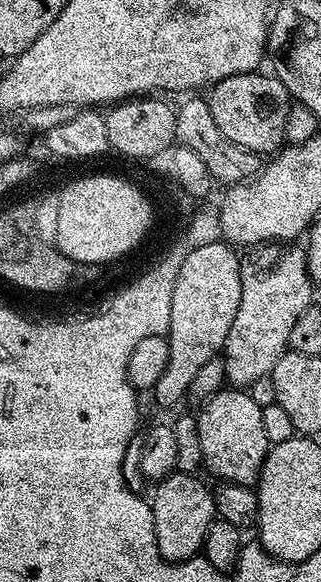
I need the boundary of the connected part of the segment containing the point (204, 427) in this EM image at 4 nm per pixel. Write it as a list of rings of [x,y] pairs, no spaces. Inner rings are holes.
[[[231,386],[221,388],[199,408],[196,421],[198,439],[202,441],[203,467],[209,468],[217,476],[217,481],[255,485],[270,447],[266,430],[262,430],[262,408],[254,402],[248,390]]]

